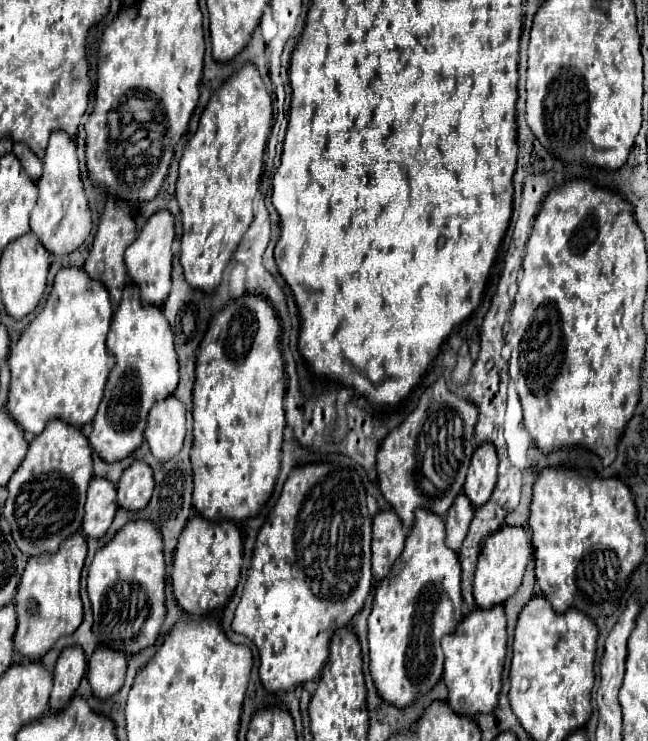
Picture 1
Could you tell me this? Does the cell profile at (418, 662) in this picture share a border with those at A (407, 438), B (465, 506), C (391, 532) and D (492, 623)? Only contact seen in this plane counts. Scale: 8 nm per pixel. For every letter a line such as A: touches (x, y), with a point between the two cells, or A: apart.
A: touches (422, 508)
B: touches (445, 536)
C: touches (397, 557)
D: touches (441, 645)

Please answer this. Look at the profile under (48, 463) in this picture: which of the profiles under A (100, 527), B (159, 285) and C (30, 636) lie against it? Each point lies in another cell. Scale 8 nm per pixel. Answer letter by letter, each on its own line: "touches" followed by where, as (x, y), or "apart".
A: touches (84, 503)
B: apart
C: touches (57, 549)

